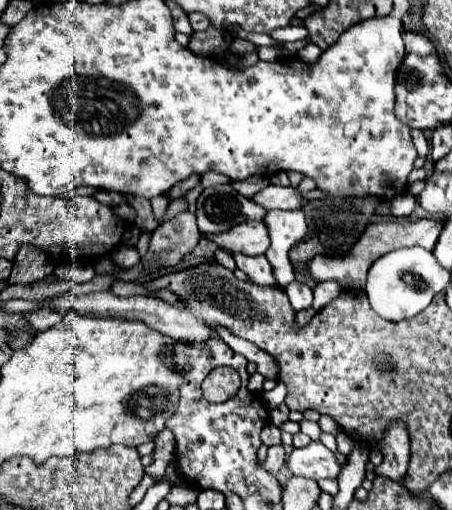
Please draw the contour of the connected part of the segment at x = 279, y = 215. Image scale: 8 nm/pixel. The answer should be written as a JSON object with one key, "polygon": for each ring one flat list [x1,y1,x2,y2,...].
{"polygon":[[269,210,263,222,267,224,267,232,271,238,271,246,265,256,273,266,279,286,285,288,289,282,295,280,295,272,287,252,307,234,307,222,301,210]]}

